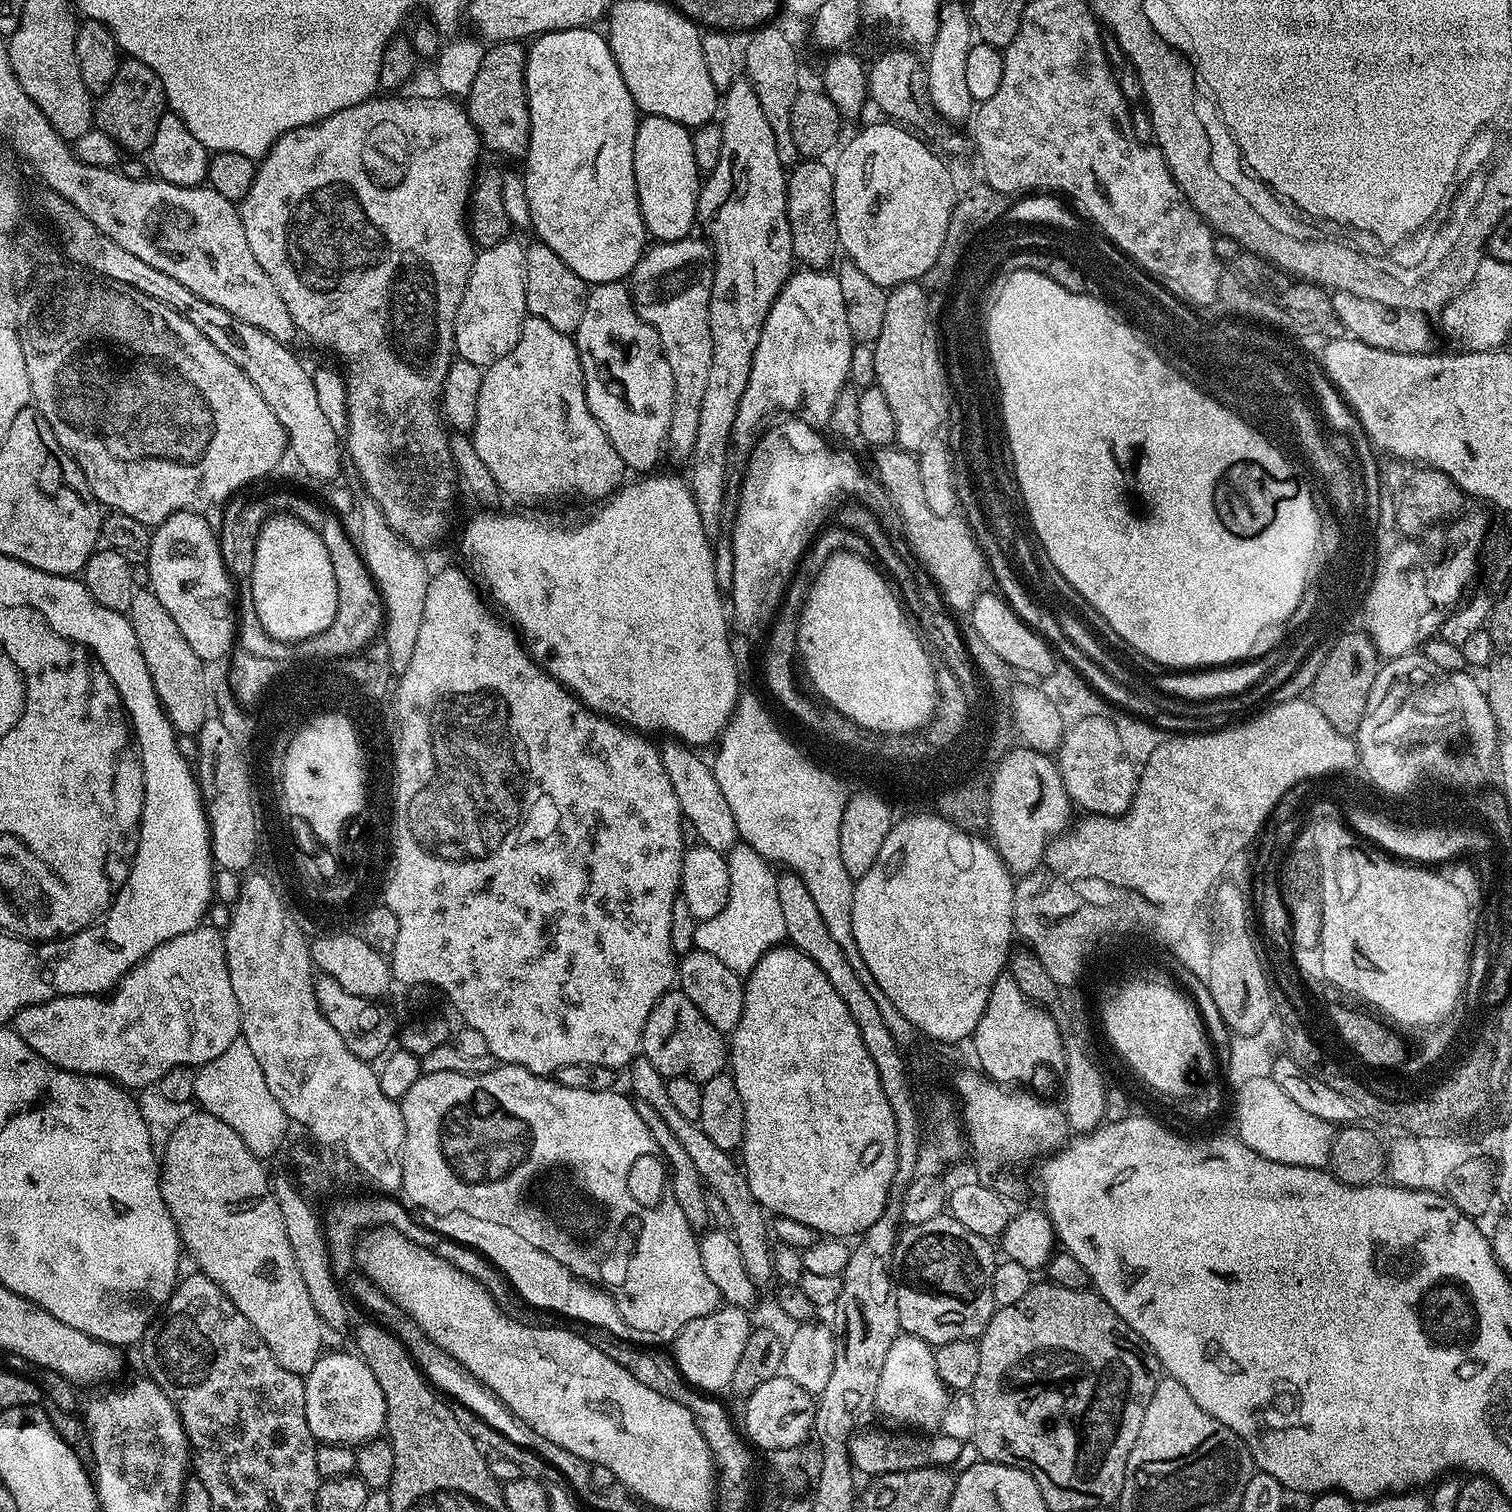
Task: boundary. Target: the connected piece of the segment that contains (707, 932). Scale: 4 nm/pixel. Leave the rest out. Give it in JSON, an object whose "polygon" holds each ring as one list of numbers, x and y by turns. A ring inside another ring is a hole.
{"polygon":[[741,840,725,856,730,877,730,897,721,914,701,920,694,926,693,947,699,952,714,955,730,970,746,976,765,953,779,947,787,939,783,909,778,897,778,874,767,859]]}

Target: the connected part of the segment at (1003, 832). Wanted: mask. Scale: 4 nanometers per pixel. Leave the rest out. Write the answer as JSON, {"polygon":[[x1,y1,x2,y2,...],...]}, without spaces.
{"polygon":[[1024,748,1005,753,1004,768,996,772,996,792,992,792,992,828,996,828,996,838,992,844,999,859,1008,856,1004,865,1013,877,1026,878,1044,863,1044,854,1049,844,1069,831,1074,820,1072,812,1074,813,1074,805,1062,782,1060,768,1049,753]]}

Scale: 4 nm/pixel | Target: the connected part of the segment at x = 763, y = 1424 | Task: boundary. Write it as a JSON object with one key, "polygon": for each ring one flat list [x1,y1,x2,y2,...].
{"polygon":[[782,1374,770,1378,770,1382,762,1382,762,1386,751,1392,743,1404,745,1428,743,1431,756,1448,758,1446,764,1452,772,1452,768,1454,788,1452,791,1448,806,1443,813,1435,817,1401,809,1392,802,1390,802,1386,790,1382,790,1378]]}

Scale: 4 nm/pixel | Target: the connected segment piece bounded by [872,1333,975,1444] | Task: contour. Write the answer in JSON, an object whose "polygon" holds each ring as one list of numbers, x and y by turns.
{"polygon":[[899,1333,893,1341,883,1365,872,1411,910,1430,933,1437,958,1438,960,1443,970,1442,974,1436,975,1409,971,1395,953,1394,938,1376,933,1345,916,1335]]}

